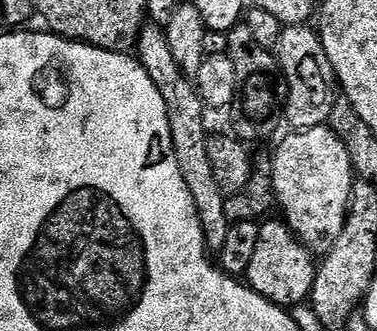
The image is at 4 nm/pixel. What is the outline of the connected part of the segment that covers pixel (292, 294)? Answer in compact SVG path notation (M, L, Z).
M268 218L260 224L261 241L254 250L253 258L249 262L246 271L246 280L251 288L259 292L261 296L272 301L274 304L281 306L293 306L307 301L312 295L312 287L314 286L314 278L316 277L317 261L312 261L313 253L294 235L291 228L283 219L277 218L272 220Z

